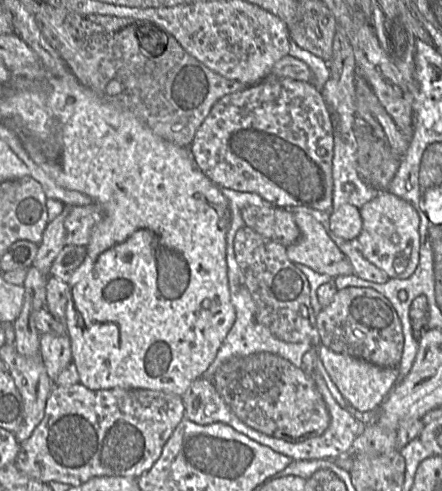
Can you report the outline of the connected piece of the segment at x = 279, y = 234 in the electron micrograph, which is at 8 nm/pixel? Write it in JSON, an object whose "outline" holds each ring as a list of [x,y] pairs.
{"outline":[[[249,205],[241,210],[246,226],[260,235],[288,247],[300,237],[293,212],[275,205]]]}

